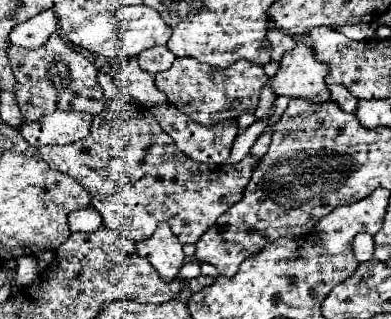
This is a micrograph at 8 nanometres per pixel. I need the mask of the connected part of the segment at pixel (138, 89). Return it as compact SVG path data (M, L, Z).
M130 58L112 80L114 84L118 84L118 88L130 94L132 100L144 108L154 108L158 104L168 102L166 94L154 86L154 76L150 76L148 72L142 72L136 58Z

